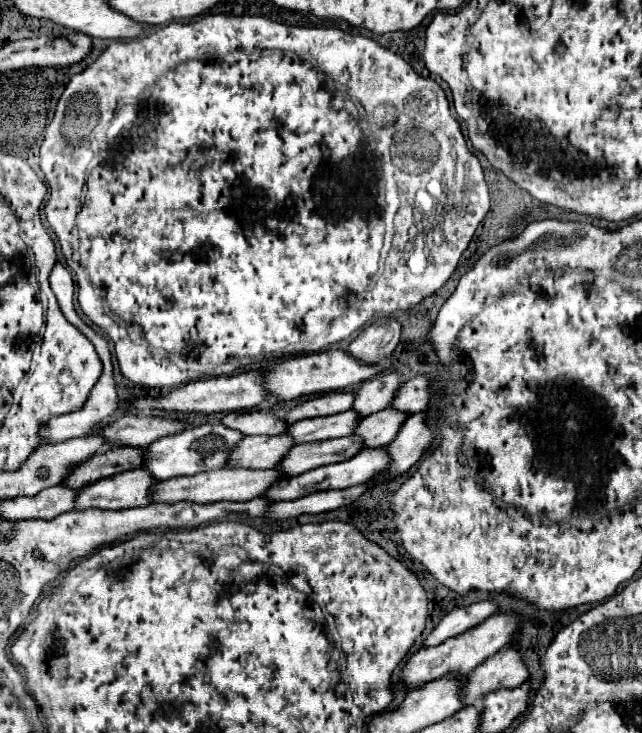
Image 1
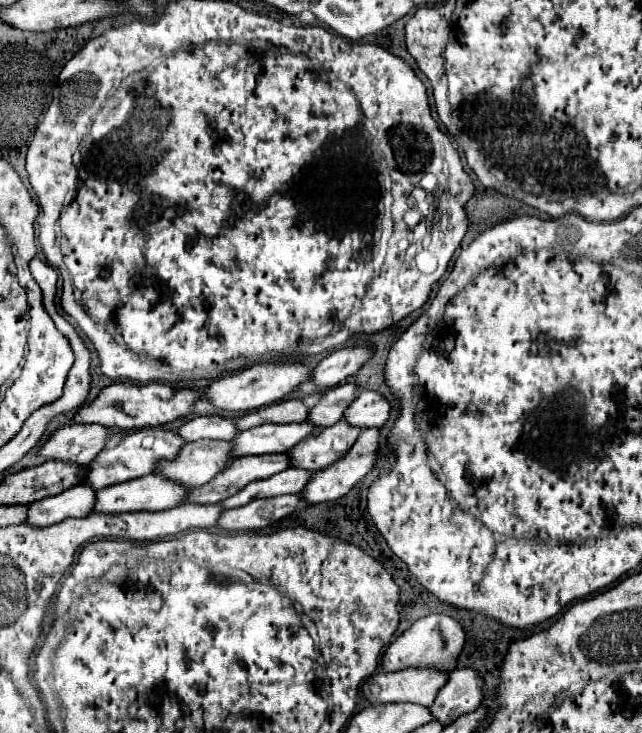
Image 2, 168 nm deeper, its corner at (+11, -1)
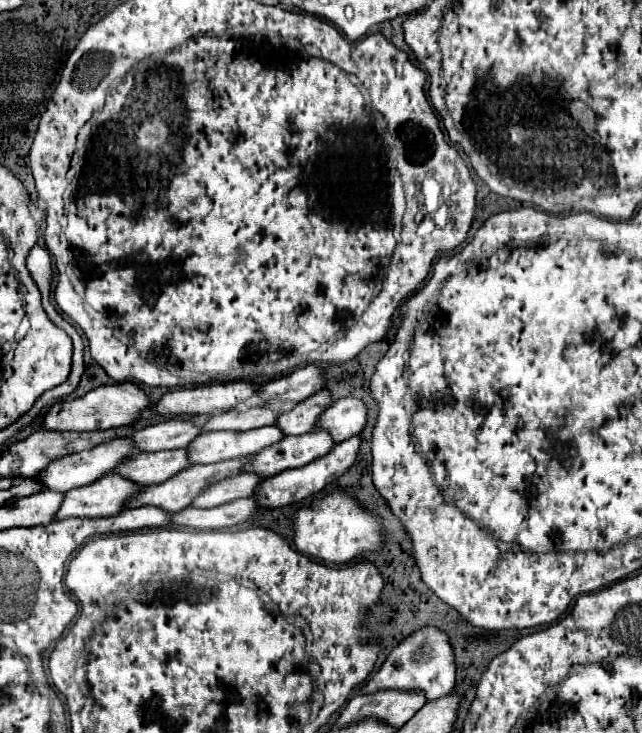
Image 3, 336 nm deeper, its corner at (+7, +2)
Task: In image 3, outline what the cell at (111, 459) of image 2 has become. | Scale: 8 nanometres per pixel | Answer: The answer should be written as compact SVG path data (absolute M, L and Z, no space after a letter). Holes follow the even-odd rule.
M117 438L113 442L107 442L107 444L101 444L101 446L95 446L95 448L89 448L89 450L83 450L83 452L75 452L75 454L67 454L59 460L53 460L41 474L35 476L35 480L43 482L45 490L55 490L55 492L69 492L73 488L79 488L79 486L87 486L91 482L95 482L97 478L113 472L113 468L129 458L129 456L135 456L139 454L139 450L131 444L129 438Z

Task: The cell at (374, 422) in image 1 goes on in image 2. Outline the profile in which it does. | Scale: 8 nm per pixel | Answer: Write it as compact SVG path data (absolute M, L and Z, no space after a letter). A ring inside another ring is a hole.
M345 419L331 427L319 427L311 437L287 451L287 455L291 457L291 465L321 471L345 457L361 431L365 429L357 429Z

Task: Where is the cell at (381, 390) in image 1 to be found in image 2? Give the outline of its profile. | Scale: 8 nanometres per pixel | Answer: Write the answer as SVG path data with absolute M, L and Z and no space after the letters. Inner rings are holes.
M353 381L329 389L321 397L321 401L311 409L309 421L315 425L321 425L321 427L329 427L329 425L341 421L345 409L353 401L353 397L357 397L357 391L359 391L359 385Z

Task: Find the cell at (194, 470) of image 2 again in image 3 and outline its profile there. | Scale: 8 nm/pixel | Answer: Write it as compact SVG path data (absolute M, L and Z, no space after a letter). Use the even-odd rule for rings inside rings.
M179 448L163 452L141 452L137 458L133 458L133 462L121 462L121 466L117 466L113 472L139 486L149 486L165 482L187 466L191 466L187 460L187 450Z

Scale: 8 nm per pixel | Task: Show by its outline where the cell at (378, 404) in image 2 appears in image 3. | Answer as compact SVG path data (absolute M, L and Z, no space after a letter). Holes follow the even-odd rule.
M341 398L335 400L323 414L321 420L317 420L315 428L327 430L335 444L345 442L351 436L357 436L363 432L367 420L367 408L357 398Z

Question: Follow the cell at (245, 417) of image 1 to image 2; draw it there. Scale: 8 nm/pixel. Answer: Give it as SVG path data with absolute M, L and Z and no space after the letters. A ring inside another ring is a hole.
M207 415L207 417L195 417L187 421L177 431L185 441L197 441L197 439L225 439L231 441L231 437L237 437L239 429L233 425L233 419L221 417L221 415Z

